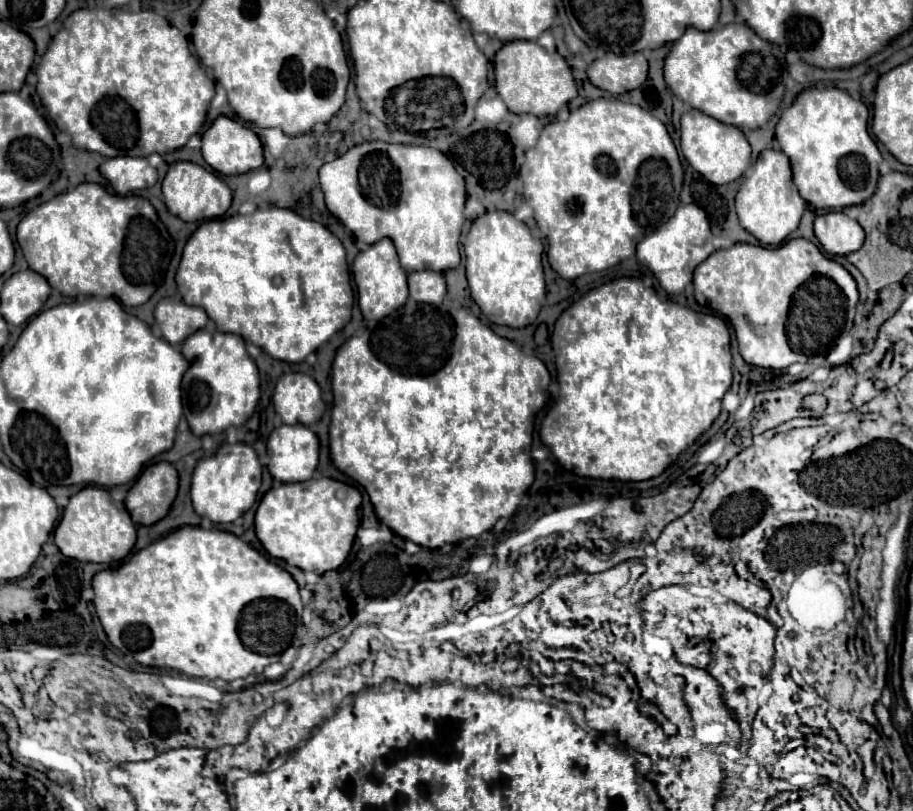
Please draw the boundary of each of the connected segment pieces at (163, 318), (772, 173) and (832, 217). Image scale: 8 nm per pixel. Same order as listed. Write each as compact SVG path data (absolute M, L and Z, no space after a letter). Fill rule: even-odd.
M161 299L155 307L155 321L171 345L181 345L189 335L203 329L207 315L201 307L189 307L183 301Z
M765 149L757 159L751 177L747 177L741 183L735 197L735 205L737 205L739 223L745 231L757 237L763 245L783 243L799 227L801 215L807 207L807 203L803 201L803 197L799 195L793 183L789 157L783 151Z
M831 211L815 219L815 237L831 255L847 255L863 245L865 231L841 211Z

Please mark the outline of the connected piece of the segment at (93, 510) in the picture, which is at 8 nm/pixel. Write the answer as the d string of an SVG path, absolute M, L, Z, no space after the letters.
M85 487L77 495L71 497L69 505L63 511L63 517L55 529L55 545L65 557L77 559L77 561L91 561L91 563L113 563L127 557L127 553L133 549L137 539L137 529L125 511L125 507L111 499L111 495L101 487Z

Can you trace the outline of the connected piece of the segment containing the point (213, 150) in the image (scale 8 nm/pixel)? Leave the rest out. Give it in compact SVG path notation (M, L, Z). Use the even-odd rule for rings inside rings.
M217 117L213 125L203 133L203 157L205 161L223 175L239 175L247 173L251 169L257 169L263 165L263 147L257 137L257 133L243 123L229 119L229 117Z

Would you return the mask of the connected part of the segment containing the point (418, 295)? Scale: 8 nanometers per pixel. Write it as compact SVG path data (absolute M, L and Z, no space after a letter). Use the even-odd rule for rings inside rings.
M413 271L407 275L409 279L409 291L411 299L417 303L443 303L443 297L447 293L445 277L437 271Z

